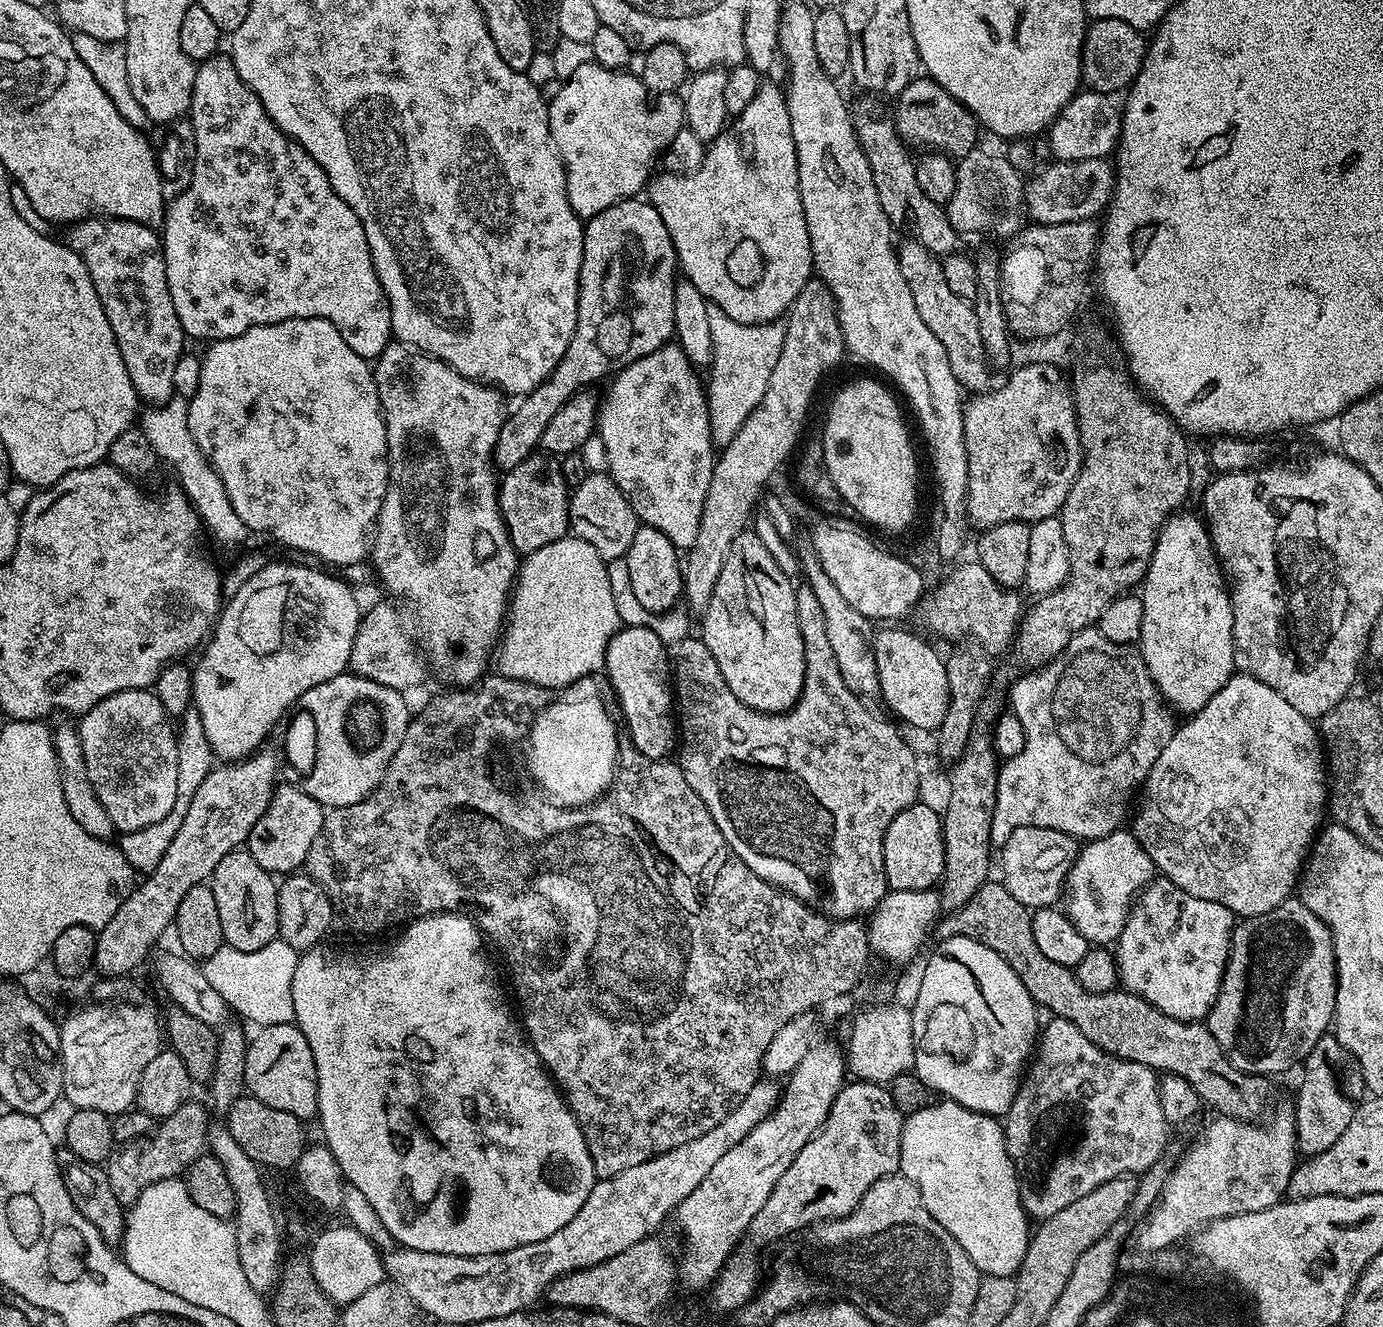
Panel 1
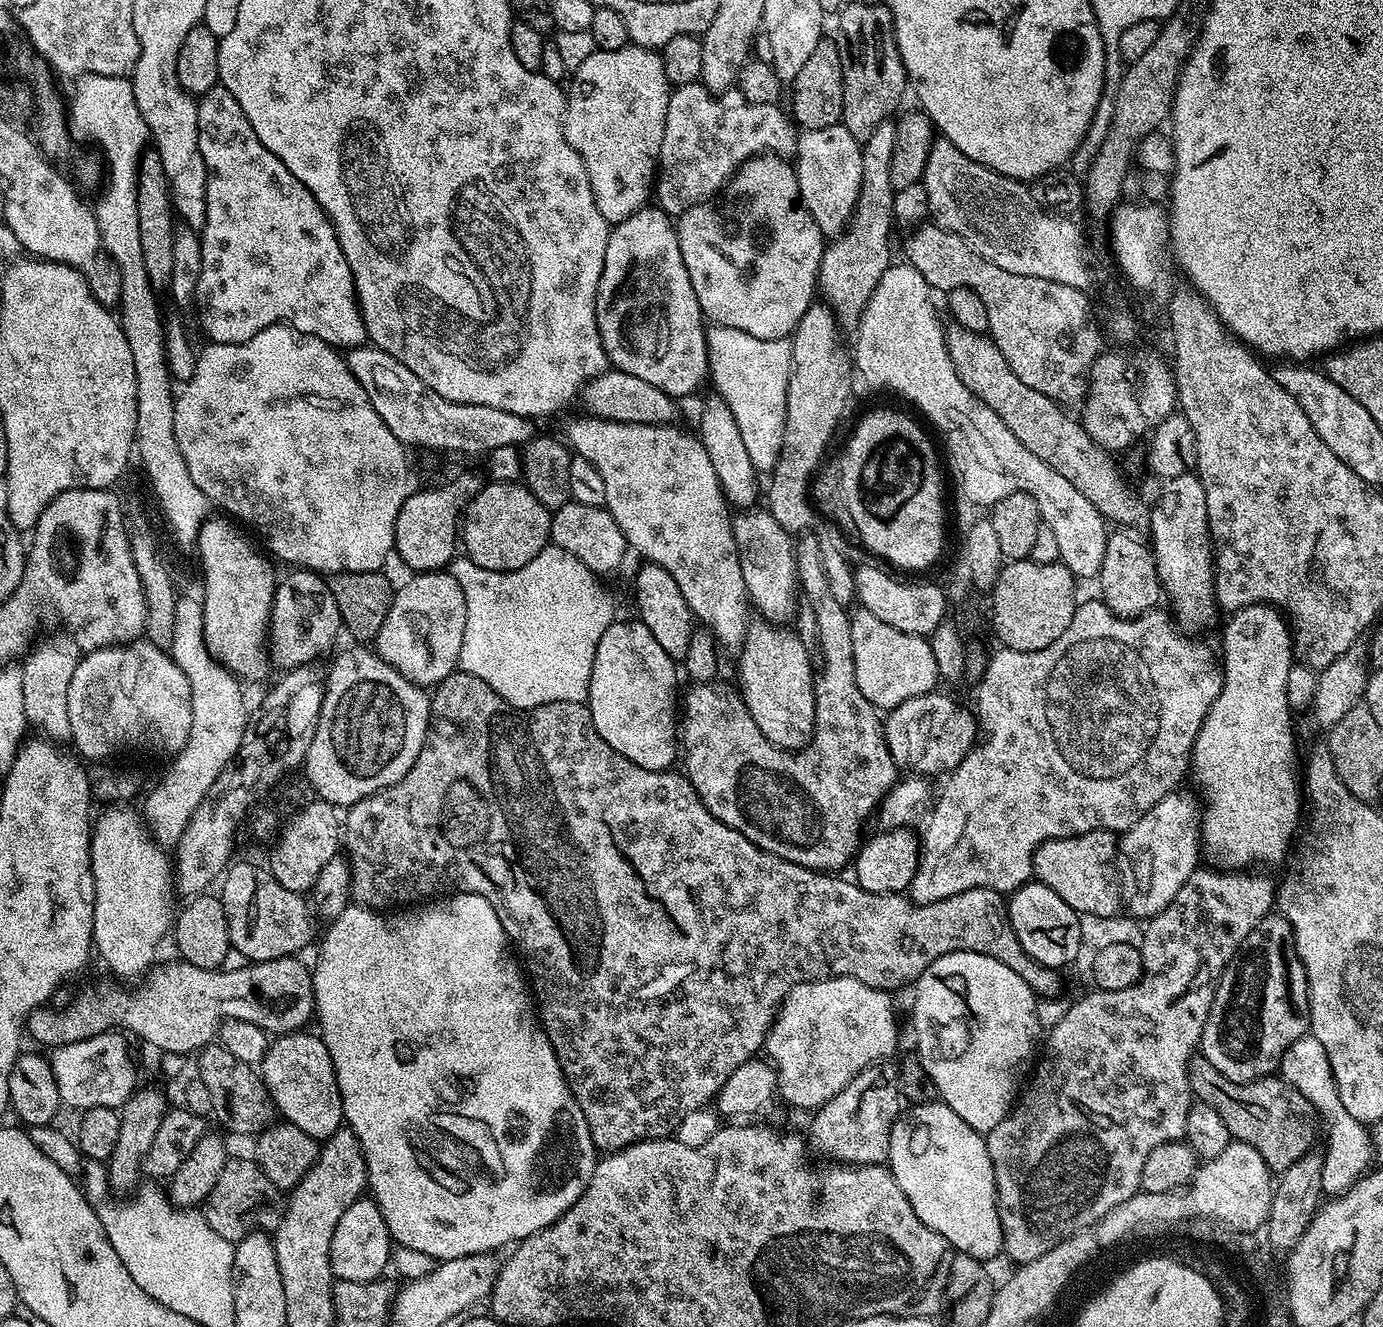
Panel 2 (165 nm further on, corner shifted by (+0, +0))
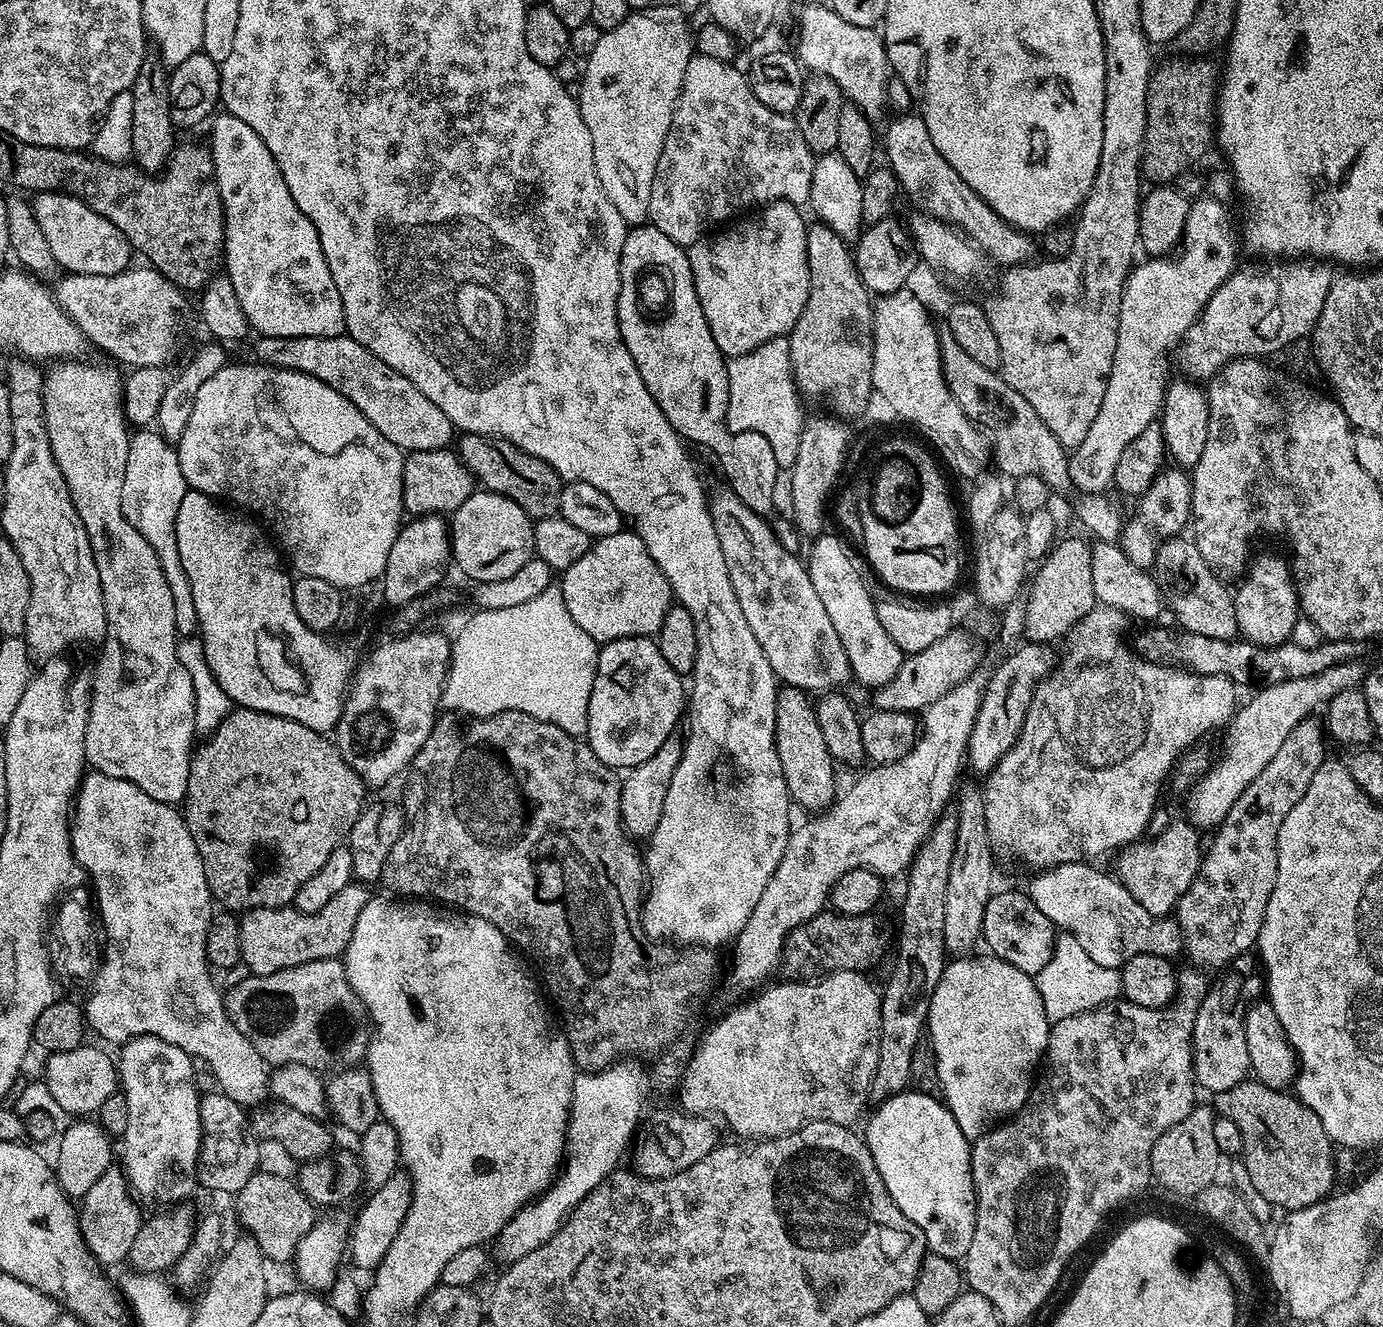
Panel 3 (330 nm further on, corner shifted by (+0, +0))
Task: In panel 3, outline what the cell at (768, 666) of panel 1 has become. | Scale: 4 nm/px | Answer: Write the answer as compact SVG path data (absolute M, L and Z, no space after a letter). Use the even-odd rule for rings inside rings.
M784 686L779 689L776 698L776 749L791 803L801 804L808 814L819 814L831 807L838 795L836 768L822 736L813 701L802 688Z

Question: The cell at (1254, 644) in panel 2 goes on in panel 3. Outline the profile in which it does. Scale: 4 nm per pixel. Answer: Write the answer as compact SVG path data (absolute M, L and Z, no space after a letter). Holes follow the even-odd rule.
M1264 552L1258 556L1247 565L1246 575L1238 584L1240 589L1235 589L1234 592L1236 627L1243 639L1269 648L1291 641L1292 631L1302 613L1300 602L1296 598L1296 586L1292 582L1289 561L1283 555L1275 556L1272 552Z

